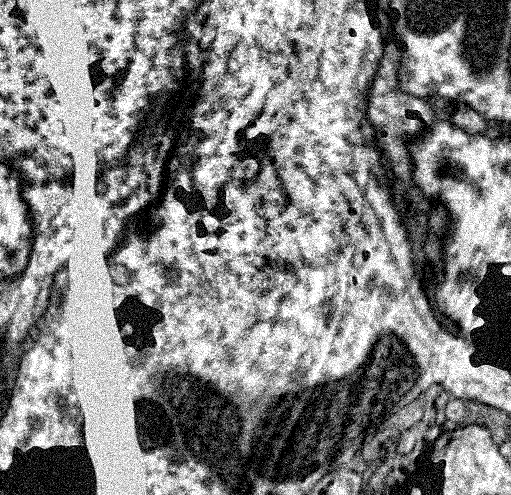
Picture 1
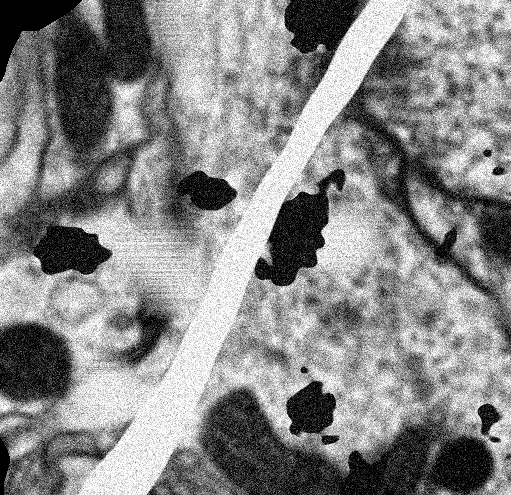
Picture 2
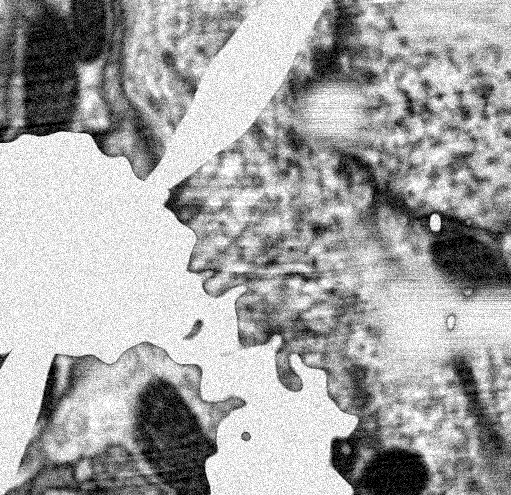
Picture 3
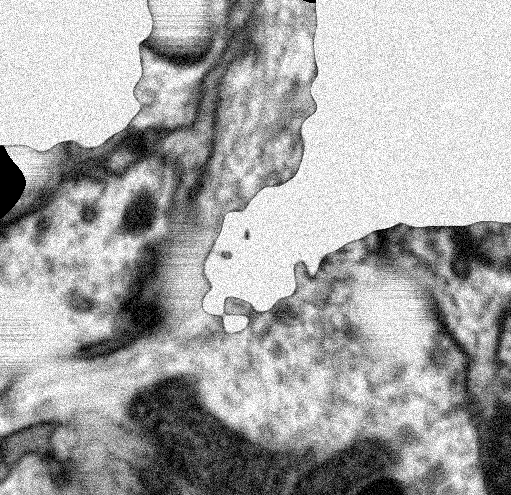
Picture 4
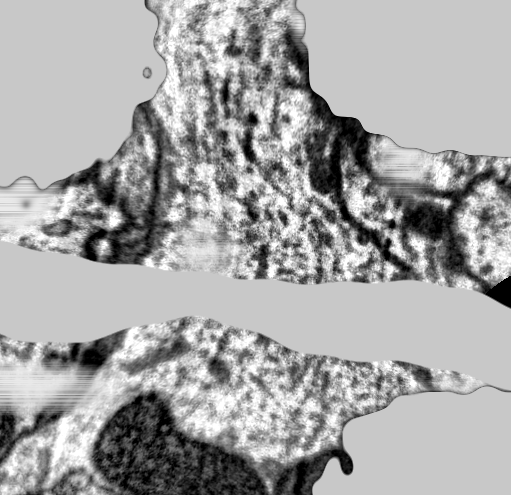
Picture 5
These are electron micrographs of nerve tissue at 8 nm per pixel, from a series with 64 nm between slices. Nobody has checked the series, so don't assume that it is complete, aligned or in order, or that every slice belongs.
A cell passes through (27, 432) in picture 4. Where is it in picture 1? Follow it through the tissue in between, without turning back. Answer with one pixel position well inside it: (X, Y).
(478, 413)

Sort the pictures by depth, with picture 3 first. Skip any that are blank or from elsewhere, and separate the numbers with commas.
3, 2, 5, 1, 4

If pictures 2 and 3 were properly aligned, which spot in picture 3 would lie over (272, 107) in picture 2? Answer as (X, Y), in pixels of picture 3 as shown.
(280, 137)

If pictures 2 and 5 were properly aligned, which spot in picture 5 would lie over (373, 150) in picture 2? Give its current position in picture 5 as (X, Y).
(310, 128)

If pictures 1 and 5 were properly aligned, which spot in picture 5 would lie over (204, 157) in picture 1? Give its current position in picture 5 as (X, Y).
(308, 174)

